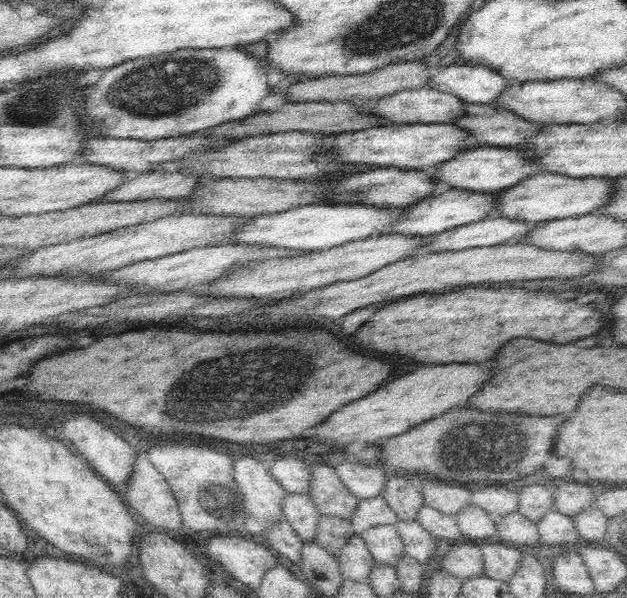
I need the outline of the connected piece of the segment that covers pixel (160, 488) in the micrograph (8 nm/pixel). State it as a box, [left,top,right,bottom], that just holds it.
[124,452,184,530]

